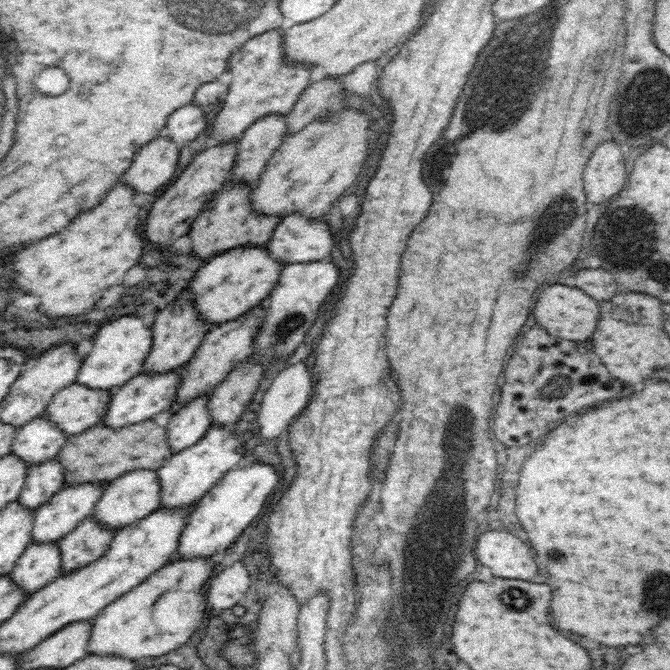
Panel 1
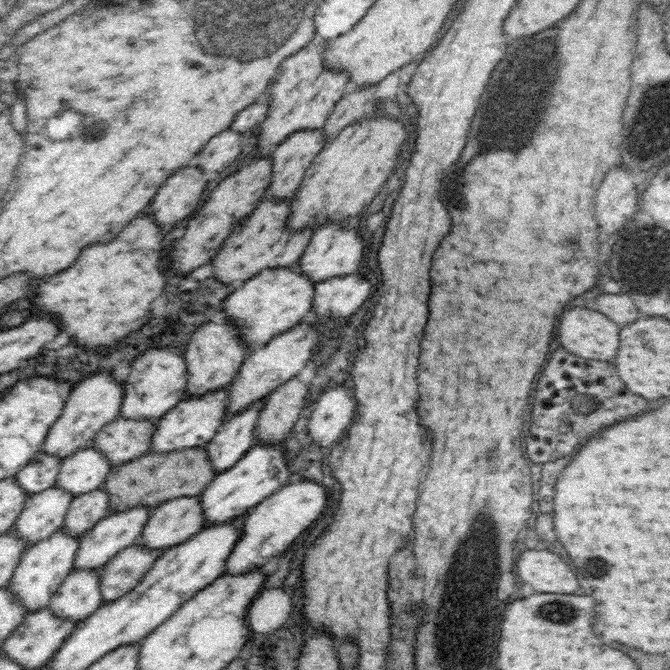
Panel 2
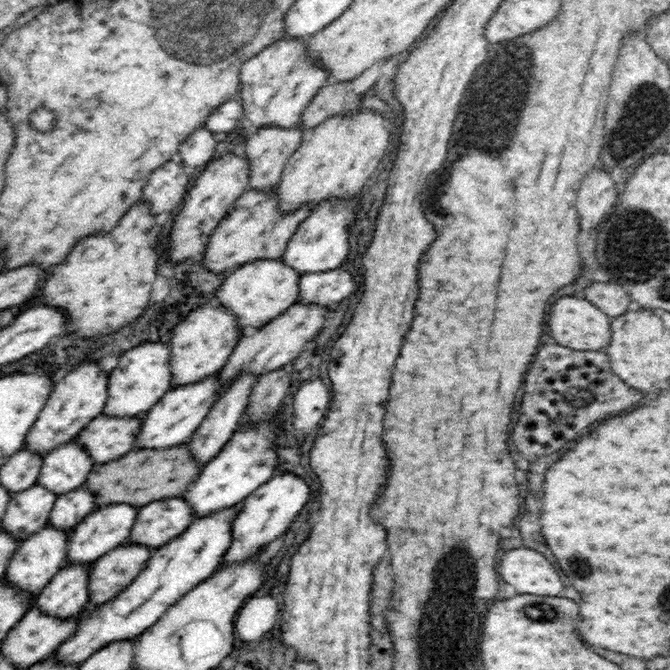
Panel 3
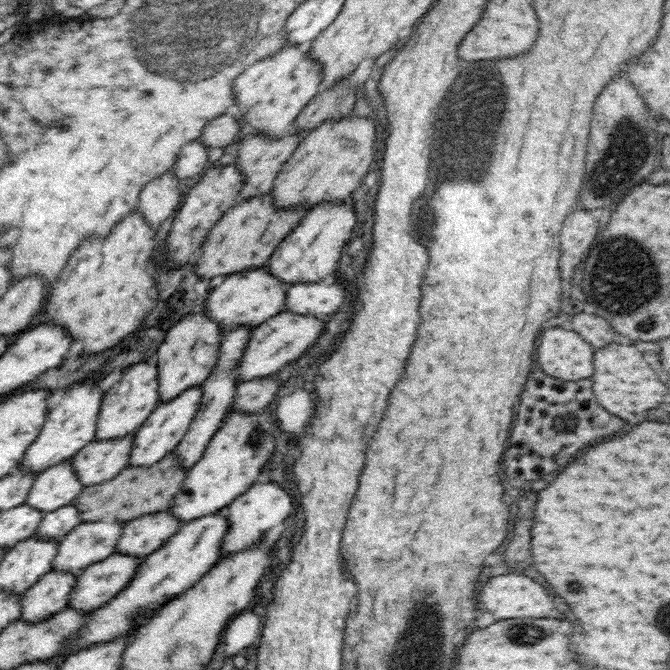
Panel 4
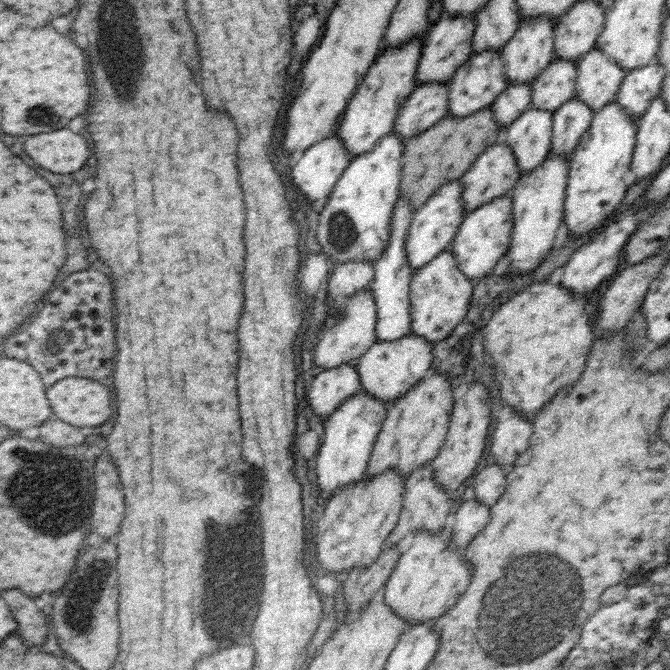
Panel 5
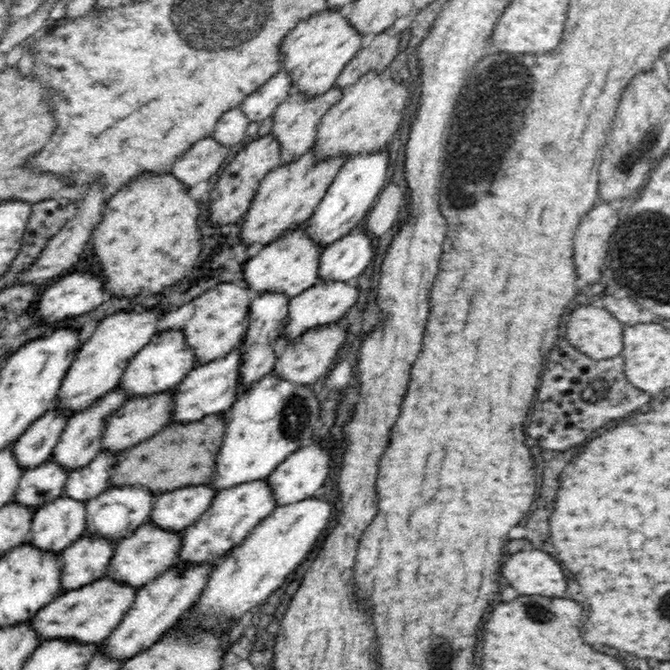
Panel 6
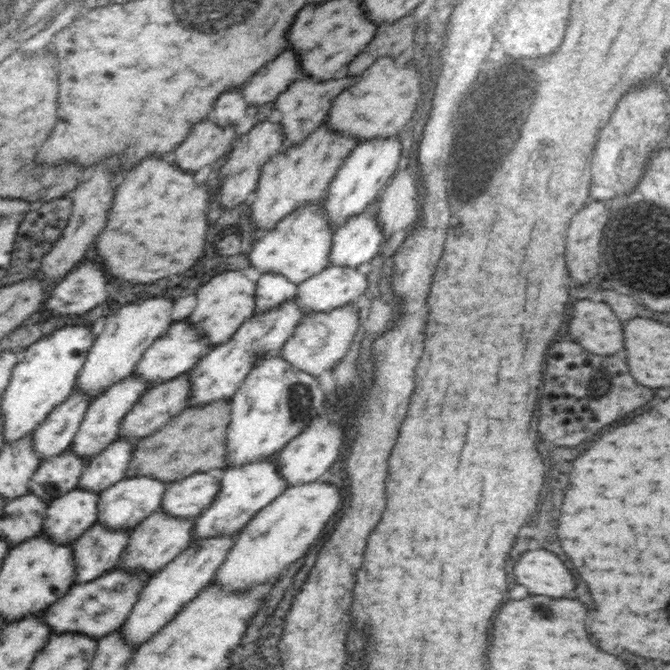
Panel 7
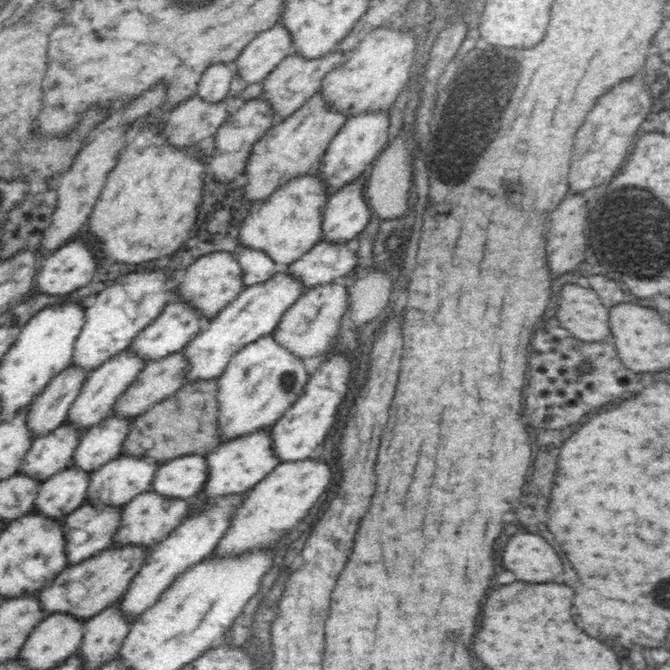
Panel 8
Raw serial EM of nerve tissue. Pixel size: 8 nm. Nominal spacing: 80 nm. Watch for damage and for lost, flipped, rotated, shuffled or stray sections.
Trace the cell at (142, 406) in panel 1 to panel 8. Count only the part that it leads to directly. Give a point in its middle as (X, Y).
(256, 313)

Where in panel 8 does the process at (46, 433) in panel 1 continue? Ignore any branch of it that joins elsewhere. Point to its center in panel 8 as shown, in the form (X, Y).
(105, 386)

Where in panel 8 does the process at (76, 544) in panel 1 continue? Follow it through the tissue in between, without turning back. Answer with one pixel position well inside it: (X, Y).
(148, 519)

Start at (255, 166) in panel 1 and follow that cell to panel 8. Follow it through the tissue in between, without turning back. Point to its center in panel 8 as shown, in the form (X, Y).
(297, 78)

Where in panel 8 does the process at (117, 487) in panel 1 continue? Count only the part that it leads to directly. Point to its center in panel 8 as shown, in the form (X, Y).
(183, 478)

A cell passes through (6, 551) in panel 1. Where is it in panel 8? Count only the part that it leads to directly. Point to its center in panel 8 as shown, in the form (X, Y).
(62, 495)

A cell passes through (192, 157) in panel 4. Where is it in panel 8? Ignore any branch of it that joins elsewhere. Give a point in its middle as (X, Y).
(214, 87)

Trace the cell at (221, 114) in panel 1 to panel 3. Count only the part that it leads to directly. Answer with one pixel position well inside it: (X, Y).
(276, 86)

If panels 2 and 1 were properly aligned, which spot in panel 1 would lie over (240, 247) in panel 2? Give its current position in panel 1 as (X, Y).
(221, 213)

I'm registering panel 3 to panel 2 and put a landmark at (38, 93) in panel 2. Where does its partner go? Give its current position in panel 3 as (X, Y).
(13, 89)

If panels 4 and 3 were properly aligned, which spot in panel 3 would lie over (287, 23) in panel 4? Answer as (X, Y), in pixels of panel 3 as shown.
(302, 3)

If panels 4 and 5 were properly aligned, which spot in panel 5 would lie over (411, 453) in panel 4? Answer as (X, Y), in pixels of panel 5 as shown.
(209, 263)

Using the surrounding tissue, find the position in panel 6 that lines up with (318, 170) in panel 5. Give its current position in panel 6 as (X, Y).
(292, 488)

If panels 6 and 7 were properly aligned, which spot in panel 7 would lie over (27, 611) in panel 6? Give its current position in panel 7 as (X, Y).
(30, 611)

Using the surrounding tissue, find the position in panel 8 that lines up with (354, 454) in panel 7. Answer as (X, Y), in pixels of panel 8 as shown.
(338, 440)

